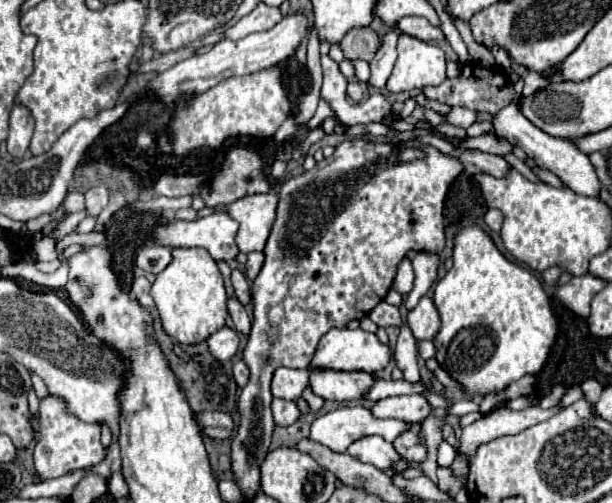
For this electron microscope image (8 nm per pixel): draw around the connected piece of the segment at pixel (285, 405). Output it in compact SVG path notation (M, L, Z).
M273 398L271 410L273 410L275 426L291 426L291 424L301 416L297 404L291 402L291 400L279 400L279 398Z

